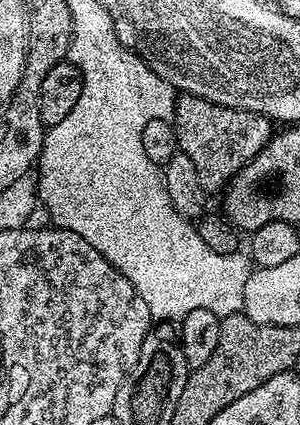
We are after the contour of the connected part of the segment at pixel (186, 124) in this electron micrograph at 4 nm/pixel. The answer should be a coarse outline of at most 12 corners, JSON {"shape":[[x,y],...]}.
{"shape":[[182,94],[178,151],[218,194],[264,150],[272,121]]}

